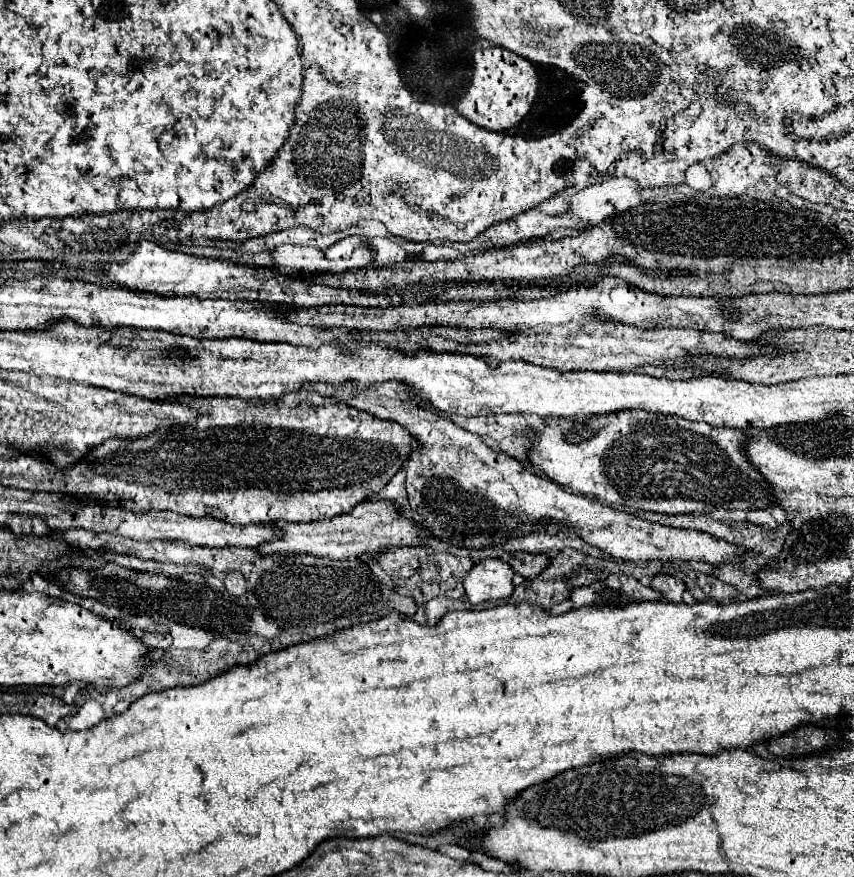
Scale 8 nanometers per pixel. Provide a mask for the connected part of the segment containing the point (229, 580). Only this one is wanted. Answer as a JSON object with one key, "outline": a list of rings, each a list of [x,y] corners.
{"outline":[[[226,573],[224,587],[234,597],[242,597],[246,593],[246,581],[244,581],[244,577],[240,573]]]}

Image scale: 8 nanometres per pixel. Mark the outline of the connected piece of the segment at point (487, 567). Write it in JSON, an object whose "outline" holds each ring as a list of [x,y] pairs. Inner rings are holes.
{"outline":[[[484,559],[470,569],[464,581],[466,597],[472,605],[490,599],[506,599],[514,591],[514,571],[500,559]]]}

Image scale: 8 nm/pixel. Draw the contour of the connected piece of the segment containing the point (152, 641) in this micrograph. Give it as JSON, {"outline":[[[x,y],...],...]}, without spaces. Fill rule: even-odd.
{"outline":[[[146,633],[142,639],[144,639],[144,645],[160,651],[166,651],[172,645],[172,637],[168,633]]]}

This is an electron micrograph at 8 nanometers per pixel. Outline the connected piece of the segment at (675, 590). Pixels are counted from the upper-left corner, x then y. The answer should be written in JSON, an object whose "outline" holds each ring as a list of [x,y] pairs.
{"outline":[[[656,575],[652,579],[652,587],[662,593],[664,599],[668,601],[674,601],[674,603],[680,603],[682,601],[682,593],[686,589],[684,581],[678,579],[678,577],[670,577],[670,575]]]}

